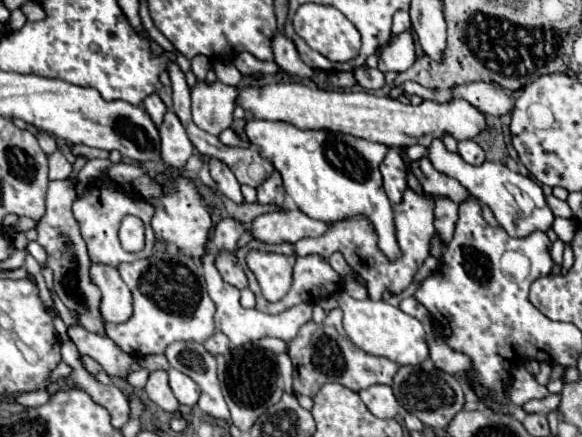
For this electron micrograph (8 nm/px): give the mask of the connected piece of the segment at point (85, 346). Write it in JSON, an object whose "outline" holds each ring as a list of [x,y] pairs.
{"outline":[[[70,325],[68,337],[74,341],[82,355],[96,359],[110,377],[124,379],[128,375],[134,357],[124,355],[124,351],[120,351],[120,347],[116,347],[116,343],[112,343],[112,339],[108,339],[106,335],[96,335],[92,331],[84,331],[84,327],[80,325]]]}

